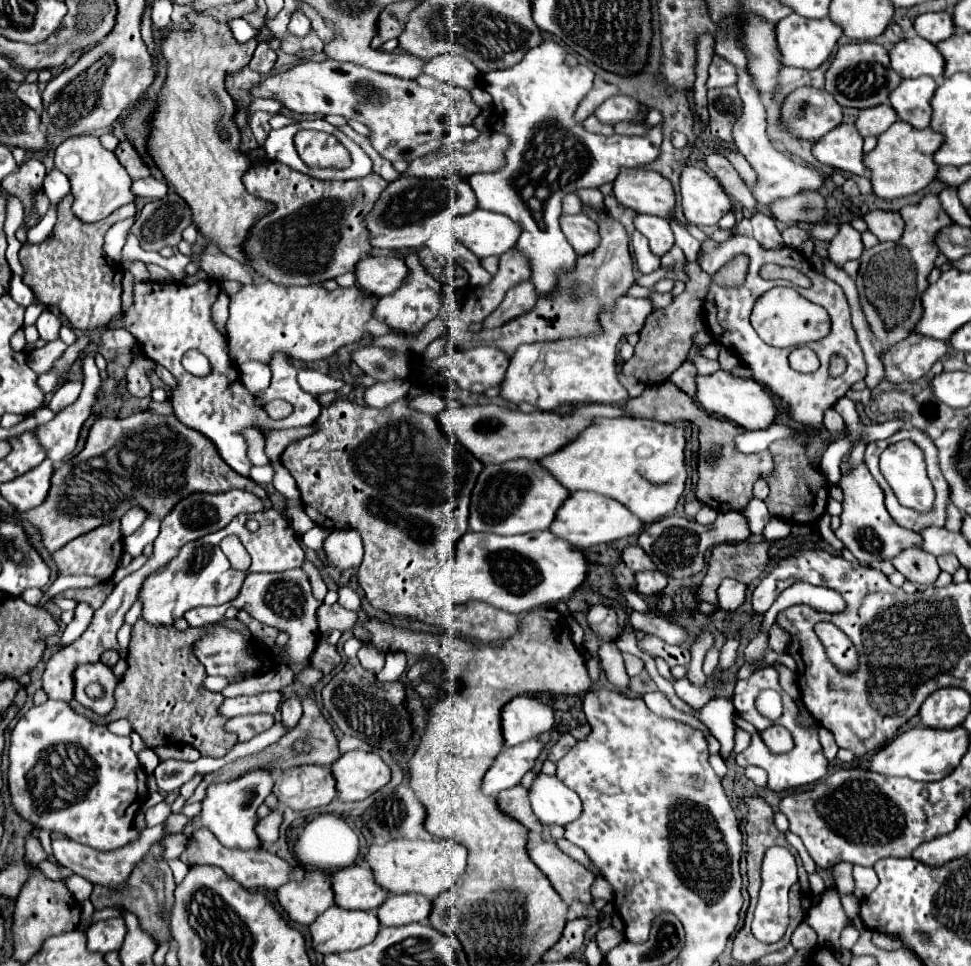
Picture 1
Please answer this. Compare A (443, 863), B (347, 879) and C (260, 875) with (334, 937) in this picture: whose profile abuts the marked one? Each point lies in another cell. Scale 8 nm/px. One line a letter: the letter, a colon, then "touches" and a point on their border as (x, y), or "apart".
A: apart
B: touches (353, 909)
C: apart

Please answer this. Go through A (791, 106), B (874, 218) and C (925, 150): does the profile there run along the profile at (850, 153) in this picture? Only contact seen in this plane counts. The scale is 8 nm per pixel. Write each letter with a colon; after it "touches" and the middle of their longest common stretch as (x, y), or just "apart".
A: touches (827, 132)
B: apart
C: touches (863, 164)

